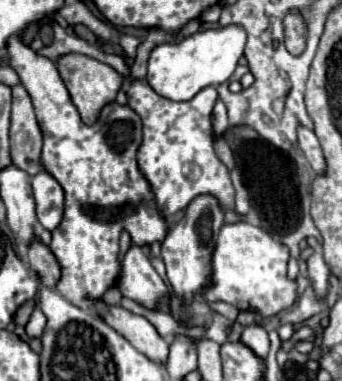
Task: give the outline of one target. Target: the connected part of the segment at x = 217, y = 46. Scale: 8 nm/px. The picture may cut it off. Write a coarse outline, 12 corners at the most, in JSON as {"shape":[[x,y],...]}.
{"shape":[[238,25],[150,53],[158,95],[188,101],[226,83],[244,53]]}

